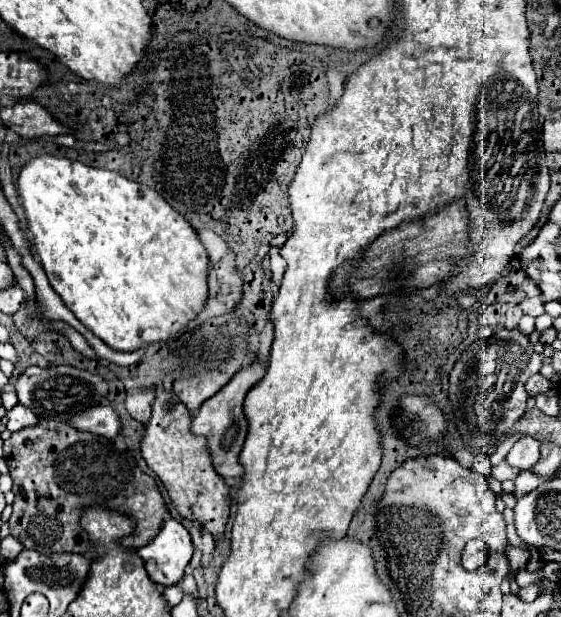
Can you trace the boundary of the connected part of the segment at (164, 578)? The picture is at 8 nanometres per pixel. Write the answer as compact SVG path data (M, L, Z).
M168 519L152 543L138 549L150 579L162 587L170 587L182 581L192 553L194 547L190 533L176 519Z

